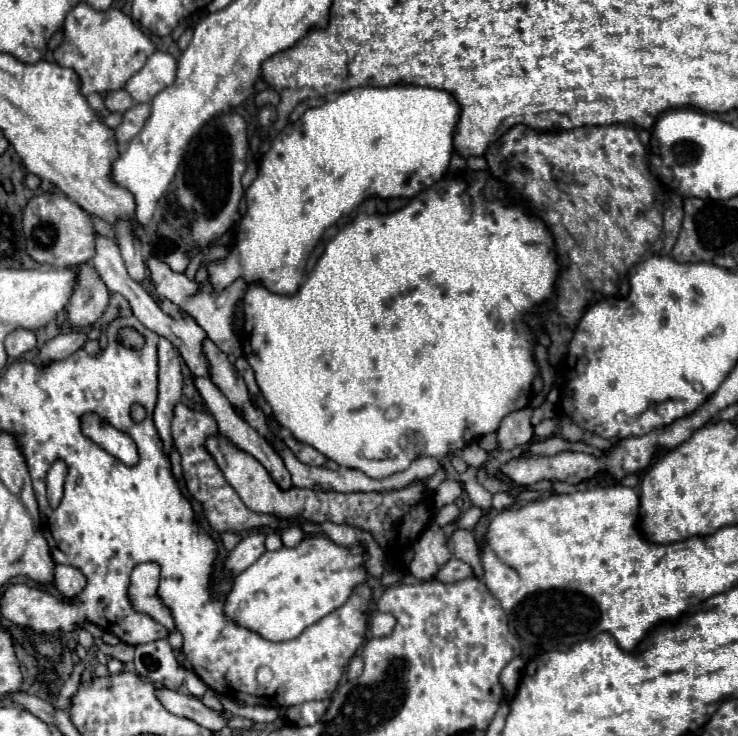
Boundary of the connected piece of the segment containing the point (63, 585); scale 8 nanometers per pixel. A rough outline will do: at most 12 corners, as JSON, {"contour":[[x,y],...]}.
{"contour":[[66,564],[54,566],[54,584],[72,598],[84,590],[86,576]]}

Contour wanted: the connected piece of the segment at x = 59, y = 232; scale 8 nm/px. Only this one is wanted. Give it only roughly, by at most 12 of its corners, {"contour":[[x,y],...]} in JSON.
{"contour":[[64,194],[24,210],[28,254],[56,268],[96,254],[92,216]]}

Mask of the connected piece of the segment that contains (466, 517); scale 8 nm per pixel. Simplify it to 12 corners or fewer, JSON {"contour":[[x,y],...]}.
{"contour":[[476,506],[468,508],[460,520],[458,528],[472,530],[482,518],[482,510]]}

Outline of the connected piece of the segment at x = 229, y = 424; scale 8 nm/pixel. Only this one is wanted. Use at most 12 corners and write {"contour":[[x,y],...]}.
{"contour":[[210,378],[198,392],[226,434],[252,454],[282,488],[292,488],[280,454],[238,416]]}

